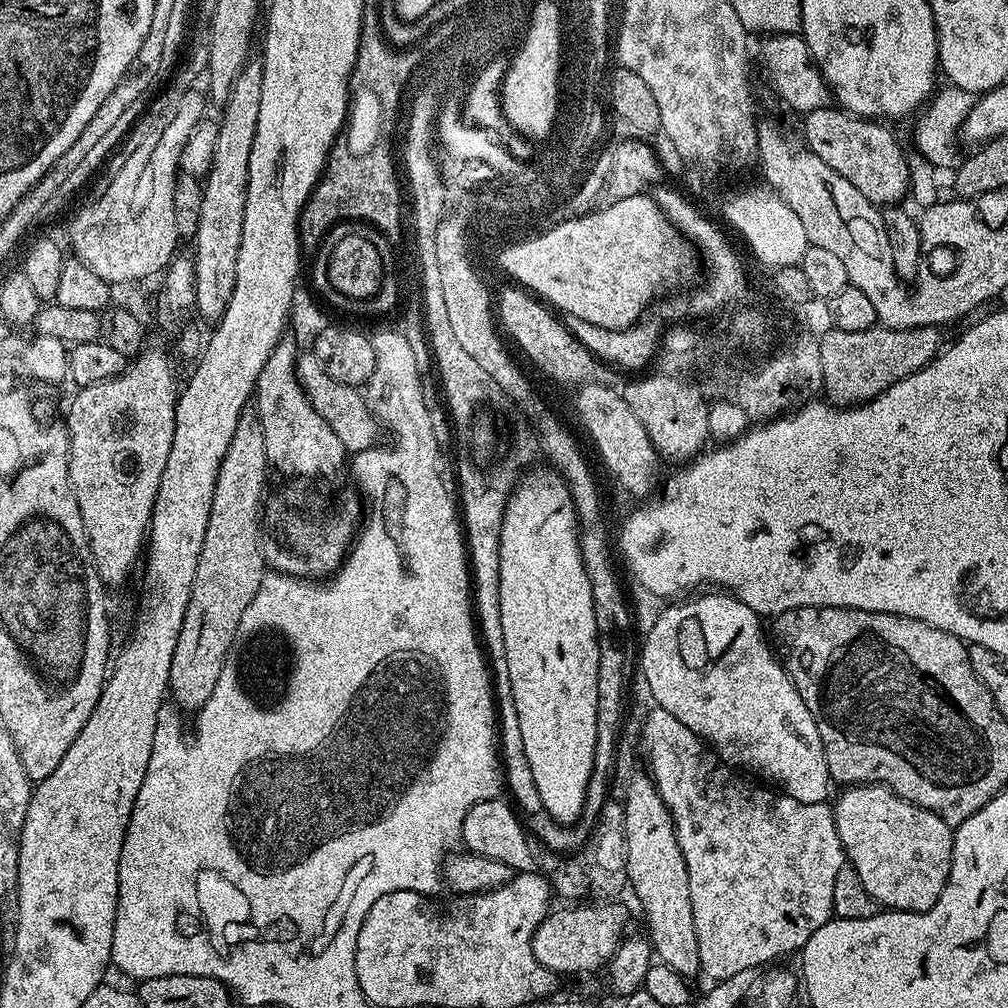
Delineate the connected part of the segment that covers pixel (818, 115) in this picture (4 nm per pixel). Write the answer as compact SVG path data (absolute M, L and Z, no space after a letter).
M836 106L814 110L807 113L803 120L804 136L802 135L802 140L806 147L814 154L818 154L818 158L822 158L822 162L826 162L826 166L830 166L830 170L834 170L839 176L846 178L846 182L850 182L850 186L858 186L858 190L862 190L862 194L871 204L896 206L901 203L900 199L903 196L905 198L909 195L908 157L905 150L900 149L895 134L890 129L883 128L888 126L867 118L853 116Z

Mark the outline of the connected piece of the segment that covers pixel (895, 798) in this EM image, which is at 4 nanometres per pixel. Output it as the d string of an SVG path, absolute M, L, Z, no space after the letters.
M857 784L845 787L841 792L844 793L837 800L834 800L838 838L844 847L844 855L847 863L858 874L858 878L862 878L862 886L866 886L866 894L870 894L870 898L874 898L888 910L898 912L925 912L926 910L930 910L930 906L934 906L934 902L938 902L938 898L942 894L942 890L946 886L948 875L950 874L950 866L952 865L952 838L954 835L950 825L942 822L942 818L938 818L938 814L934 814L917 804L906 802L898 793L893 792L892 789L886 787L884 784Z

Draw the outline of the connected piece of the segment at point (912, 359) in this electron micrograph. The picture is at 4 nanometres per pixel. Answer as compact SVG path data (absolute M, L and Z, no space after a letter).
M877 326L870 330L842 330L829 327L827 331L825 336L819 337L824 379L822 392L831 403L837 406L855 406L865 404L868 400L878 399L883 392L890 390L890 386L894 386L894 382L902 382L902 378L914 374L919 368L925 368L930 361L936 359L942 348L941 329L936 326L930 328Z

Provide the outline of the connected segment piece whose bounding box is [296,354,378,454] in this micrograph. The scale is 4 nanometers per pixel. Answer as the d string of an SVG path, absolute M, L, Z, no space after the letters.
M301 355L296 362L296 374L301 388L308 396L308 400L322 414L322 418L338 434L342 446L349 453L355 454L373 447L376 436L377 417L368 406L368 401L353 385L338 382L326 371L324 365L316 359L315 355Z

